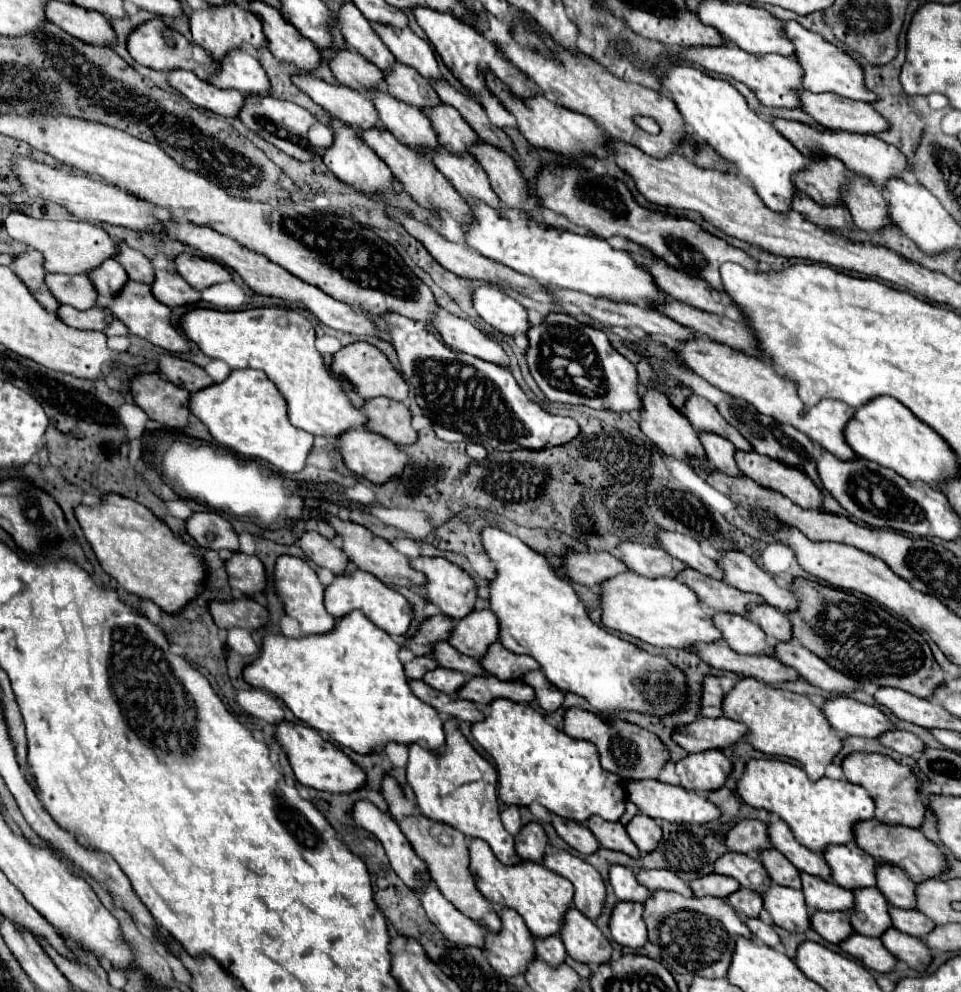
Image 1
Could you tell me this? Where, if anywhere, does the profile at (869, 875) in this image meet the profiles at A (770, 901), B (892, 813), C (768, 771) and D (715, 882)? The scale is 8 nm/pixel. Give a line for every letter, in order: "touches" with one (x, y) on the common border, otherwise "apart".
A: apart
B: apart
C: touches (837, 845)
D: apart

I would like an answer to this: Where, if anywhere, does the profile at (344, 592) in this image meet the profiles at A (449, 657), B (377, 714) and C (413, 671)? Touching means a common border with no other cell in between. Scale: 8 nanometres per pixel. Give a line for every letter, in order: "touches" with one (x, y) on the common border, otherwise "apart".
A: apart
B: touches (371, 622)
C: apart

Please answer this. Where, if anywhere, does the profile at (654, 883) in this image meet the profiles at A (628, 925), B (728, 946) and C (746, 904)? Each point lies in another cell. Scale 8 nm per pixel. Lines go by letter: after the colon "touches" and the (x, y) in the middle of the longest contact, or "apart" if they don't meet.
A: apart
B: touches (674, 892)
C: apart

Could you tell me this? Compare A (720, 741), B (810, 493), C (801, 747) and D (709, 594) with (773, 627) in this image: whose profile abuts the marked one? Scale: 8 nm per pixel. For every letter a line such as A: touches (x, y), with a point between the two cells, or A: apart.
A: apart
B: apart
C: apart
D: touches (754, 605)

